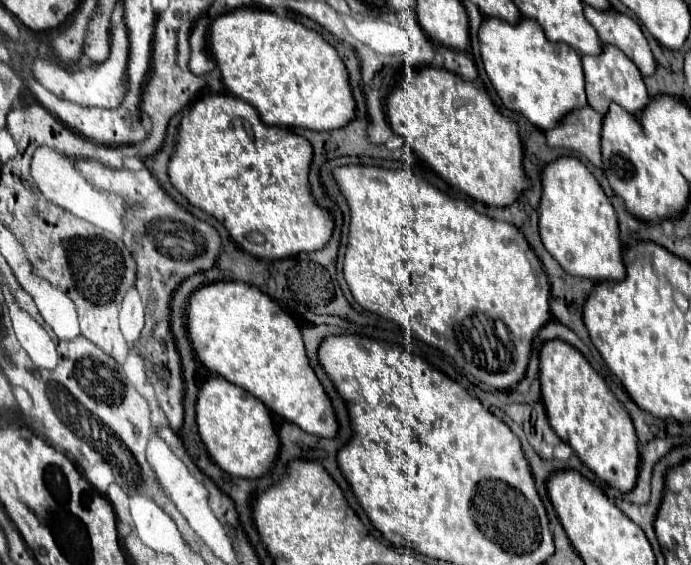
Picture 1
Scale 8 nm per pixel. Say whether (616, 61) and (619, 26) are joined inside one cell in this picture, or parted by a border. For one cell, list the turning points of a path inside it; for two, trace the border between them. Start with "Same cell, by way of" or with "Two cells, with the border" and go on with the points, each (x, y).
Two cells, with the border (604, 44), (620, 49), (637, 66), (637, 69), (639, 69), (641, 75), (644, 76)

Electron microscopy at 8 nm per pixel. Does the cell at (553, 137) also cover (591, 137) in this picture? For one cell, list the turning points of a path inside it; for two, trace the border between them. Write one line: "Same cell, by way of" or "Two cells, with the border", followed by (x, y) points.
Same cell, by way of (572, 139)

